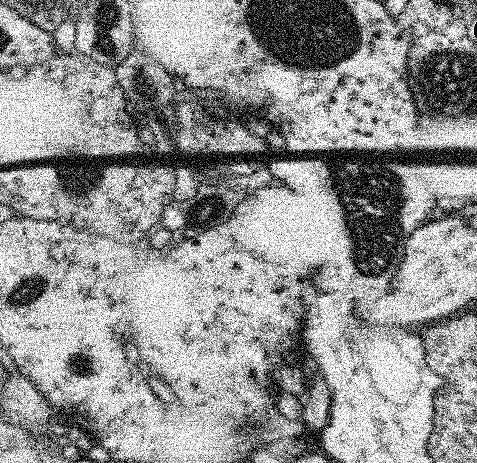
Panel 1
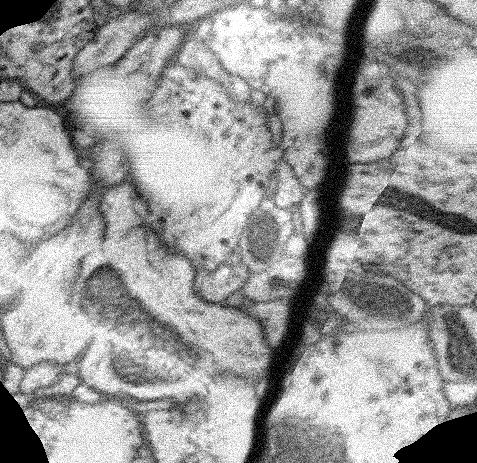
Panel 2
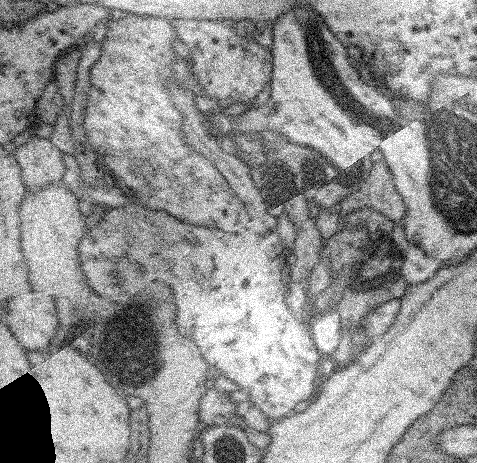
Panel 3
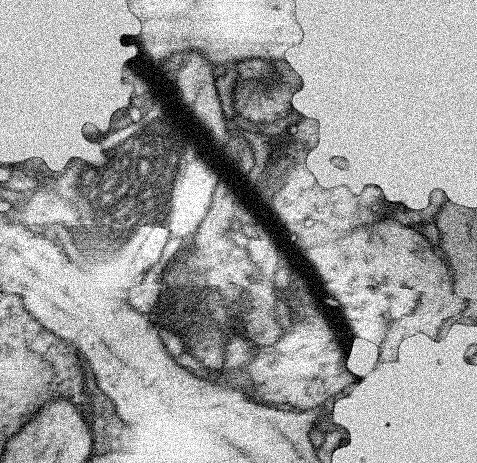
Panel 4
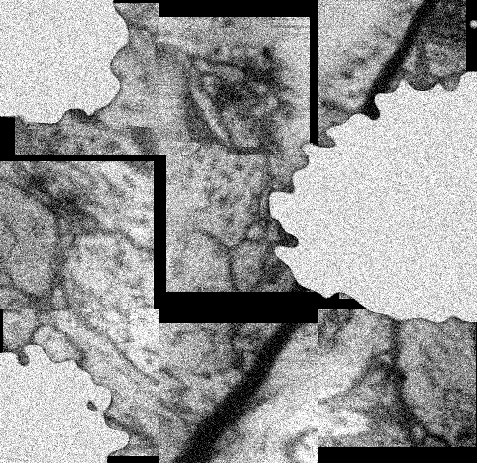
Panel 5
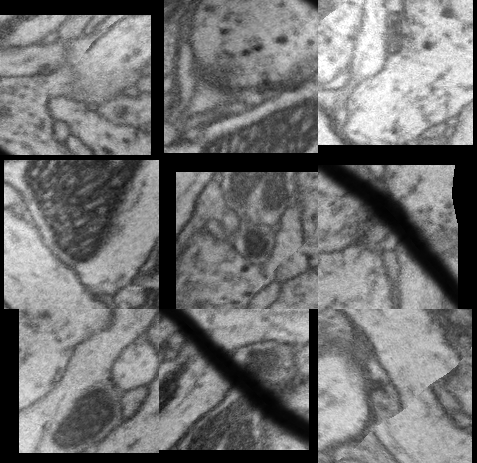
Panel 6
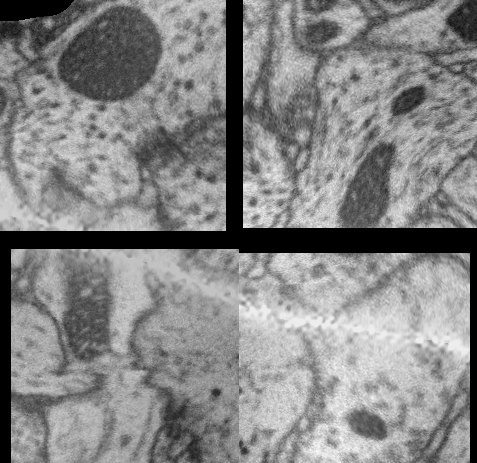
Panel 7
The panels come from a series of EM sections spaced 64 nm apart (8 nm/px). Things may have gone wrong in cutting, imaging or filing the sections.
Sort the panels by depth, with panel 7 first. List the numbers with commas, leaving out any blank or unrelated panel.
7, 1, 2, 5, 6, 4, 3

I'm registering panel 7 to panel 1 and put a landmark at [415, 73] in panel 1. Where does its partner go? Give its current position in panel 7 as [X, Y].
[8, 99]

